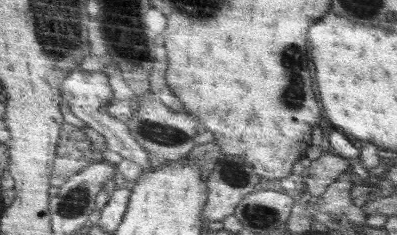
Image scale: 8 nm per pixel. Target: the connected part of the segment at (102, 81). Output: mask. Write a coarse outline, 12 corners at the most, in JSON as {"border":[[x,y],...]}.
{"border":[[71,71],[62,92],[72,106],[104,109],[115,99],[103,71]]}

